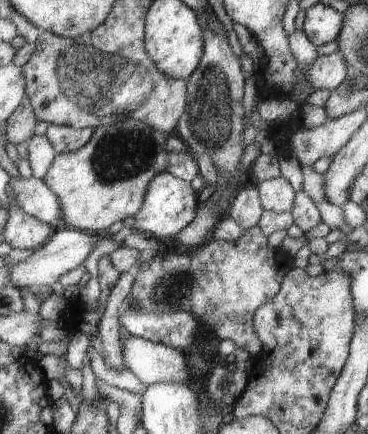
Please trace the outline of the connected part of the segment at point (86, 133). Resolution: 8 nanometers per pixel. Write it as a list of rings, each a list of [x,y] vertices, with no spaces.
[[[49,124],[45,136],[54,146],[57,154],[75,152],[92,141],[92,128],[73,128],[72,126],[59,126]]]

